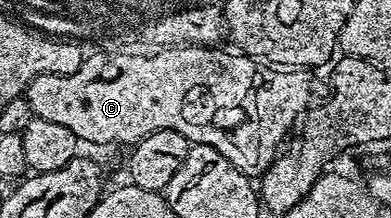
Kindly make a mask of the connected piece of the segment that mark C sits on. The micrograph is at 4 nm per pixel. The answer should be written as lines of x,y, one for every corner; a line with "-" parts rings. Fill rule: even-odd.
181,46
153,47
151,50
132,50
136,52
100,52
97,56
89,55
85,59
84,64
74,74
66,74
65,76
55,76
54,74
36,76
28,83
26,99
33,117
45,119
46,122
57,123
59,126
65,127
66,130
76,136
77,141
84,142
84,140
89,140
92,144
112,144
117,140
120,144
132,146
142,137
150,135
151,132
169,128
178,134
182,134
192,144
214,146
214,150
218,150
231,164
238,166
238,170
242,170
245,176
259,178
271,166
272,161
276,159
281,151
282,145
289,139
290,133
297,127
301,117
305,115
306,109
310,104
310,101
308,101
308,88
304,85
303,78
300,77
303,75
297,74
295,71
277,70
275,67
269,66
259,59
237,54
235,51
232,51
233,53
223,52
220,48
222,47

